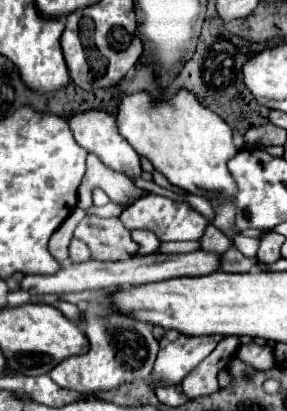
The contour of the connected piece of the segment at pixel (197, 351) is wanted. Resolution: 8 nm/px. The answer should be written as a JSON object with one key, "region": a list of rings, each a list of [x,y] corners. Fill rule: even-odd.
{"region":[[[165,331],[161,337],[161,349],[155,361],[155,373],[169,383],[181,383],[183,375],[197,367],[223,339],[223,335],[199,335],[187,337],[179,331]]]}

